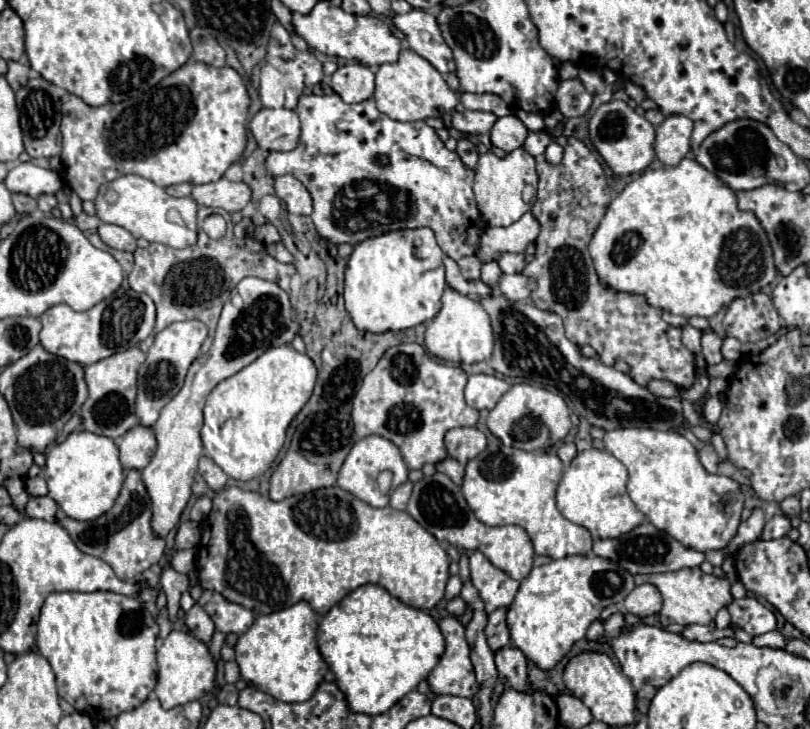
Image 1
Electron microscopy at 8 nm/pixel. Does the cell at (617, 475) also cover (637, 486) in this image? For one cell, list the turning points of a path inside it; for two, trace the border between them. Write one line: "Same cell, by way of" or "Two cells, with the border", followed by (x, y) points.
Two cells, with the border (604, 449), (626, 466), (629, 473), (629, 481), (627, 482), (628, 495), (634, 502), (634, 505), (644, 513), (646, 519)

